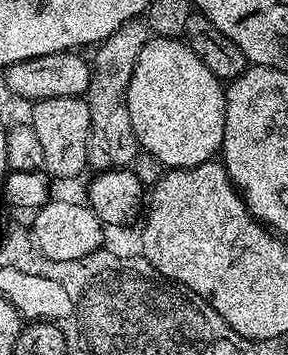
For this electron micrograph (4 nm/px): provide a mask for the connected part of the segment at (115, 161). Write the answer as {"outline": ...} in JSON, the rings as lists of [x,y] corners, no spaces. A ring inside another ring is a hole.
{"outline":[[[139,18],[123,23],[110,37],[106,37],[95,48],[96,56],[91,56],[92,76],[86,92],[86,102],[90,109],[90,141],[88,142],[88,167],[99,173],[116,168],[127,168],[134,161],[138,150],[134,125],[130,125],[128,108],[128,86],[138,61],[138,53],[148,44],[150,28]]]}

